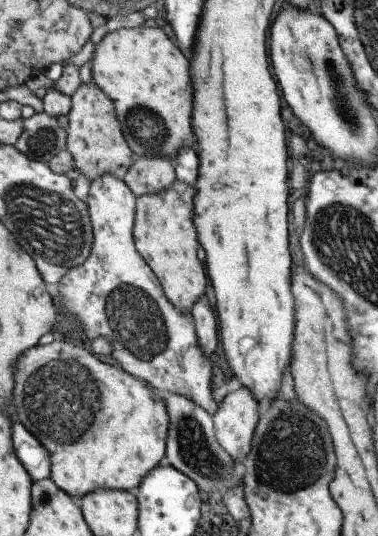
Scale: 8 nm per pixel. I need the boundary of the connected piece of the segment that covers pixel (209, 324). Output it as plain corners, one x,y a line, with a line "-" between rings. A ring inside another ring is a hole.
204,296
198,298
198,302
194,304
194,308
191,310
191,314
194,318
194,324
196,324
196,336
198,336
200,348
202,348
204,356
209,358
212,352
216,350
216,346
218,346
218,330
216,330
214,312
206,304

